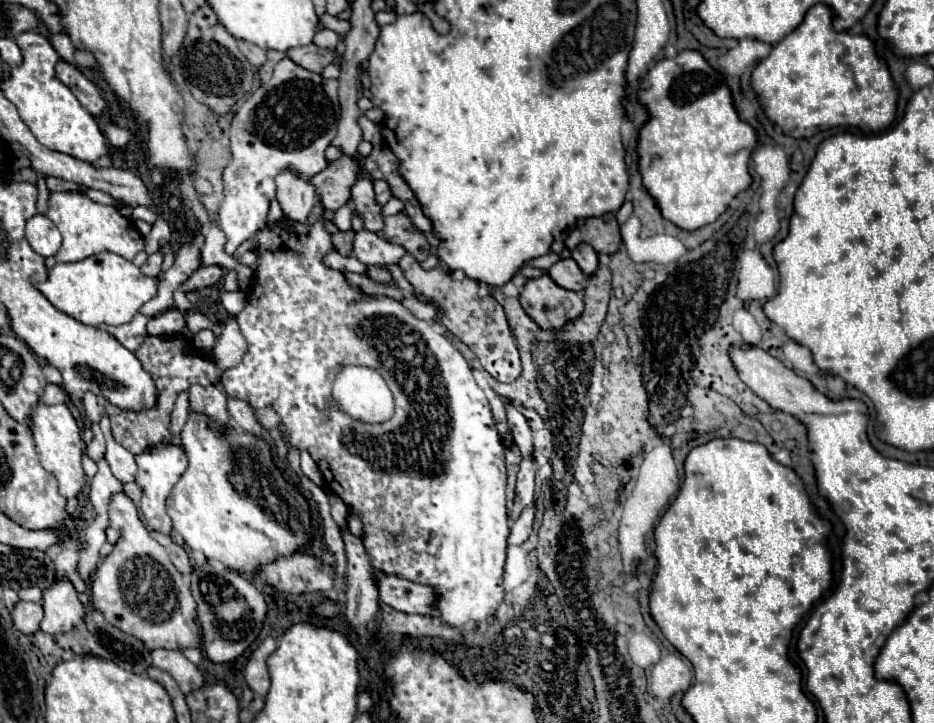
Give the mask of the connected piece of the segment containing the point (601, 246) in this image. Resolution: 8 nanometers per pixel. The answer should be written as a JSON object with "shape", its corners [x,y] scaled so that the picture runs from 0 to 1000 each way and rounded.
{"shape":[[[650,295],[646,300],[633,300],[624,314],[613,317],[605,331],[605,339],[607,344],[616,344],[620,336],[635,339],[639,350],[661,350],[665,342],[665,322],[658,297]]]}

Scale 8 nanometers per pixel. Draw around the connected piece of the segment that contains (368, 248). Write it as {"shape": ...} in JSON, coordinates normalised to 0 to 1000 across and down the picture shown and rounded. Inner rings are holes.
{"shape":[[[387,317],[380,325],[380,336],[378,336],[378,353],[395,367],[395,380],[401,383],[408,391],[416,391],[421,389],[419,380],[414,375],[410,375],[406,367],[410,364],[427,364],[427,358],[436,350],[431,339],[425,336],[416,336],[414,331],[410,331],[408,325]]]}

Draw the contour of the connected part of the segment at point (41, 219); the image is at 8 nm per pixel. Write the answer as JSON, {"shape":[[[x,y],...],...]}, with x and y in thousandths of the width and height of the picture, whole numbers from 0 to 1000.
{"shape":[[[37,297],[29,306],[27,328],[37,350],[46,355],[55,355],[65,342],[65,322],[59,317],[57,306],[50,297]]]}

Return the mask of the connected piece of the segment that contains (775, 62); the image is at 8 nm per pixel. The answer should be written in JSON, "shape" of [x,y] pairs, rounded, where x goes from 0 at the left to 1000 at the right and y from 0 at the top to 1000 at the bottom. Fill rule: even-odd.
{"shape":[[[881,4],[870,7],[864,15],[862,29],[828,65],[823,79],[808,93],[804,104],[804,115],[815,134],[821,162],[828,170],[836,173],[838,181],[851,192],[870,189],[877,181],[900,176],[900,173],[920,176],[922,181],[928,181],[928,184],[945,181],[956,170],[960,156],[963,123],[954,107],[950,87],[939,76],[935,57],[926,48],[894,43],[892,12]]]}

